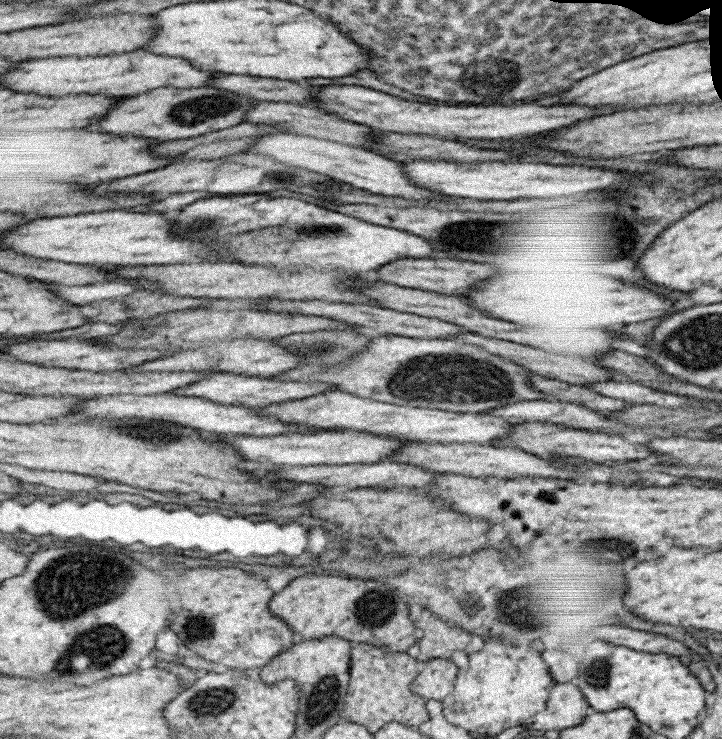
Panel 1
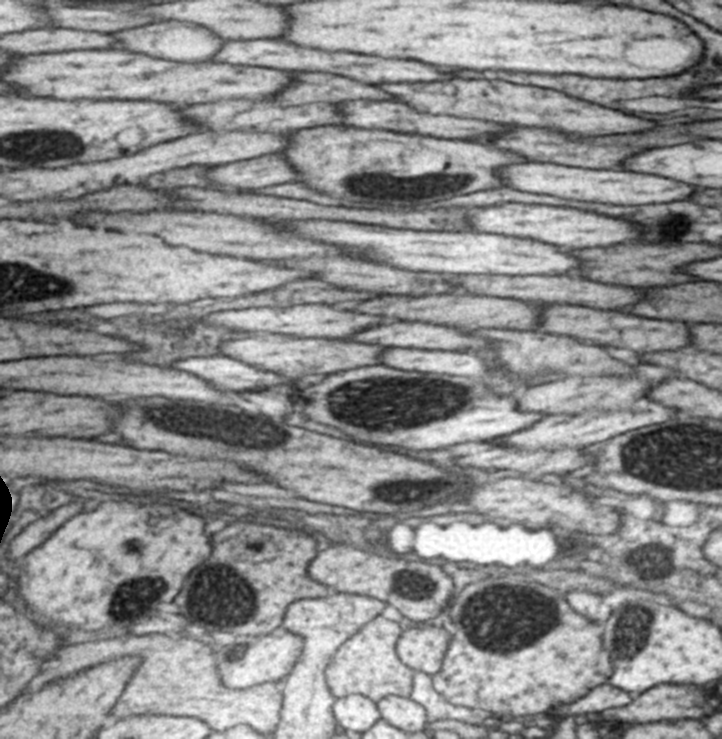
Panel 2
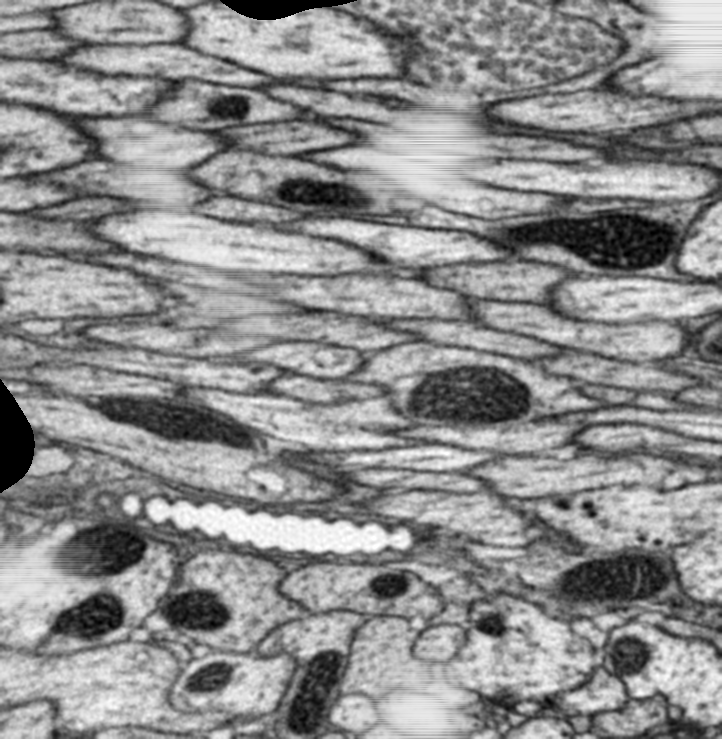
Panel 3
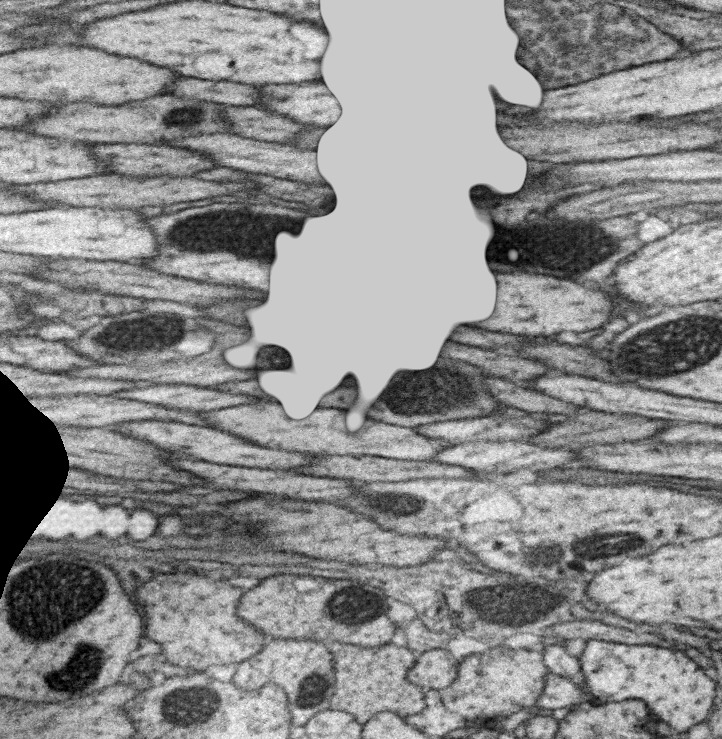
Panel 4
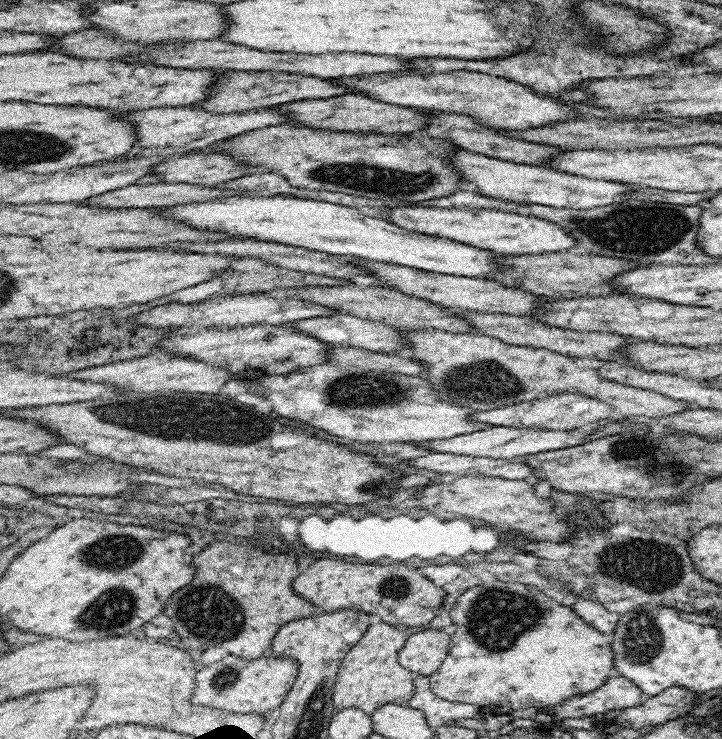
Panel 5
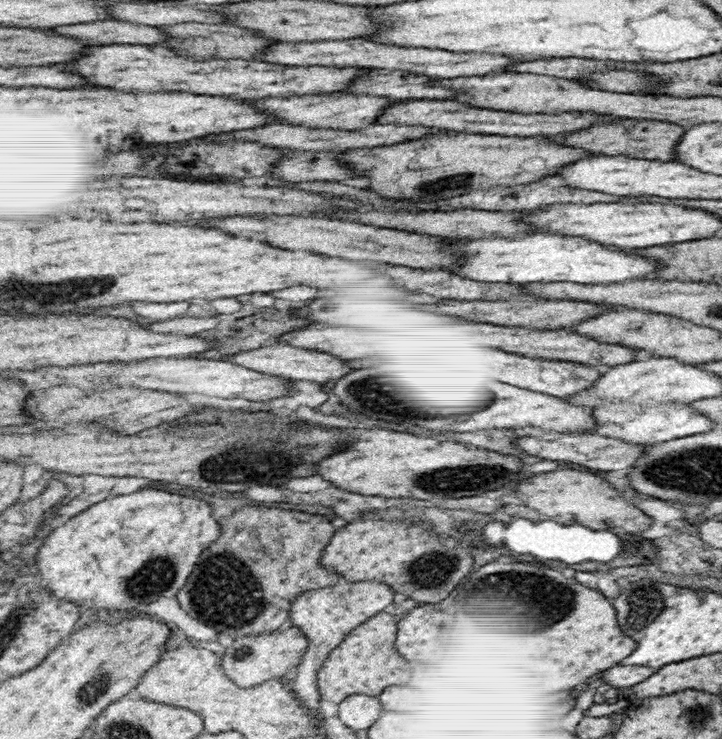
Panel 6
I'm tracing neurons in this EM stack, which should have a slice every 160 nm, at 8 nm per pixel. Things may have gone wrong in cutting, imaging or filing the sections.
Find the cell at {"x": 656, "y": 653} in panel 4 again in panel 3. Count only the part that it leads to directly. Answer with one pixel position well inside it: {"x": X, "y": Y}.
{"x": 689, "y": 673}

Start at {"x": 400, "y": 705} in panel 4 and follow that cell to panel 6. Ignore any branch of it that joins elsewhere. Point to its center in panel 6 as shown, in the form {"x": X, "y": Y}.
{"x": 368, "y": 662}

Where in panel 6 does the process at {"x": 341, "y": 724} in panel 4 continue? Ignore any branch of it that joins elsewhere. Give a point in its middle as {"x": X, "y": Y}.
{"x": 362, "y": 712}

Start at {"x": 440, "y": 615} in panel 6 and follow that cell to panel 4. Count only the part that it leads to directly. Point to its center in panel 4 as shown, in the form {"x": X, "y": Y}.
{"x": 435, "y": 669}

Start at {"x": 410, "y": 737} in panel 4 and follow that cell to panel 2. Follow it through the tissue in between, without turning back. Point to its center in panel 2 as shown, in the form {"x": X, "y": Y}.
{"x": 405, "y": 714}

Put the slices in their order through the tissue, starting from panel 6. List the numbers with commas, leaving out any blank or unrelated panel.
6, 2, 5, 3, 1, 4

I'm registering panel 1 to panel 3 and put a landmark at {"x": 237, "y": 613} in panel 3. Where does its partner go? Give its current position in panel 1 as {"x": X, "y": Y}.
{"x": 249, "y": 624}

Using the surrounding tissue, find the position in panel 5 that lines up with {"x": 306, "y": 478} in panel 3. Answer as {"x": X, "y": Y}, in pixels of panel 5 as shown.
{"x": 301, "y": 471}

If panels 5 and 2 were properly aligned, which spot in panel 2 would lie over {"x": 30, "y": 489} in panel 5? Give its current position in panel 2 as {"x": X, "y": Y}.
{"x": 36, "y": 486}

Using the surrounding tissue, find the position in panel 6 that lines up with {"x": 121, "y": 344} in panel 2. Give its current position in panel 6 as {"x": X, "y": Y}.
{"x": 118, "y": 351}

